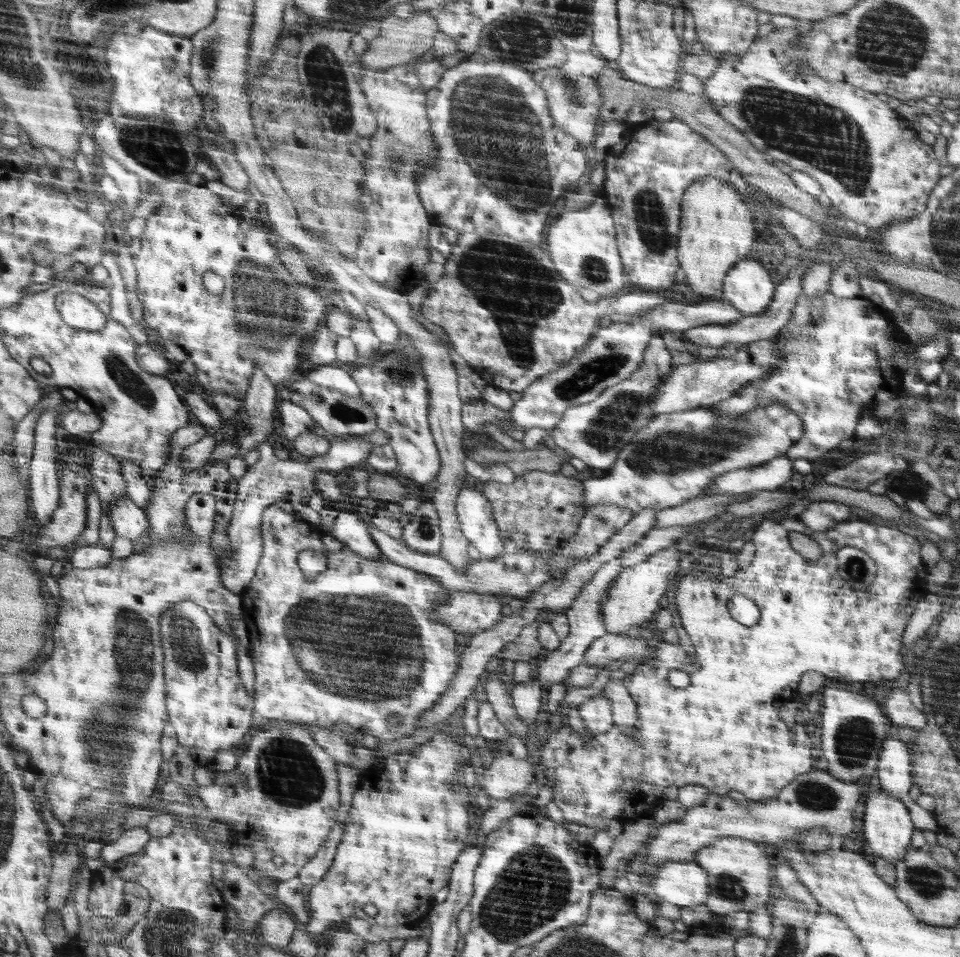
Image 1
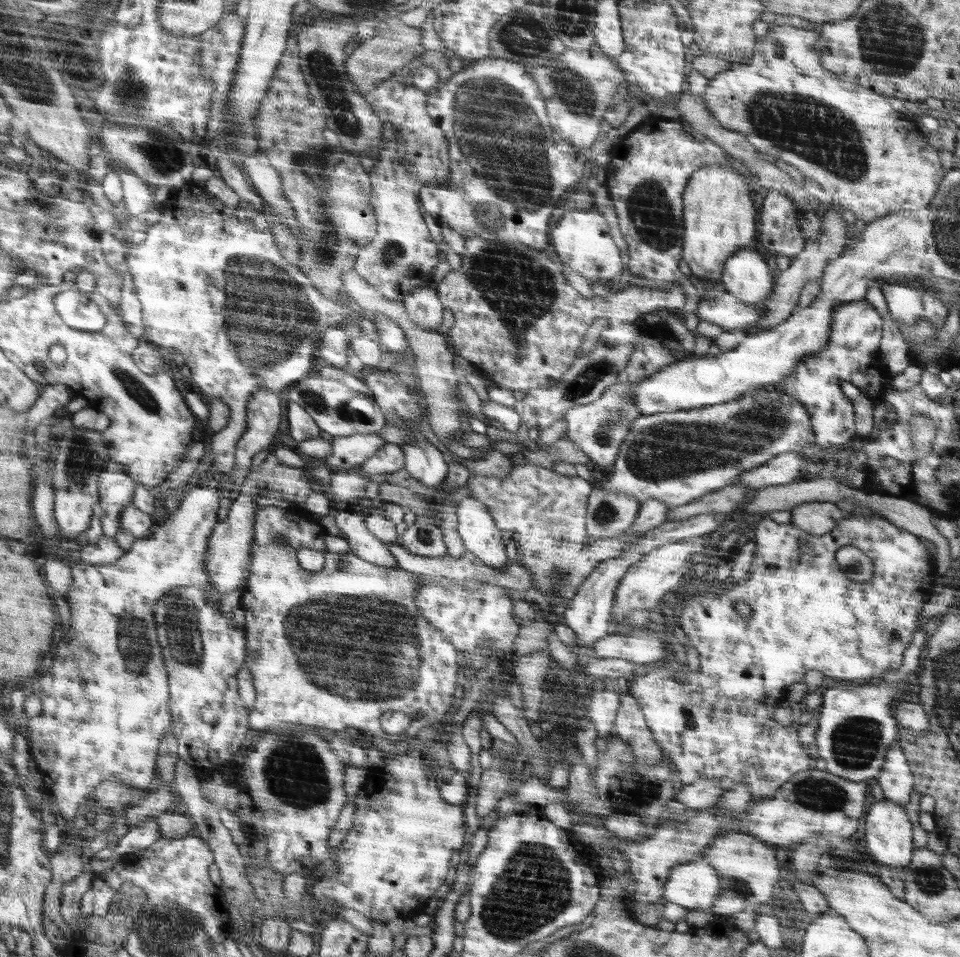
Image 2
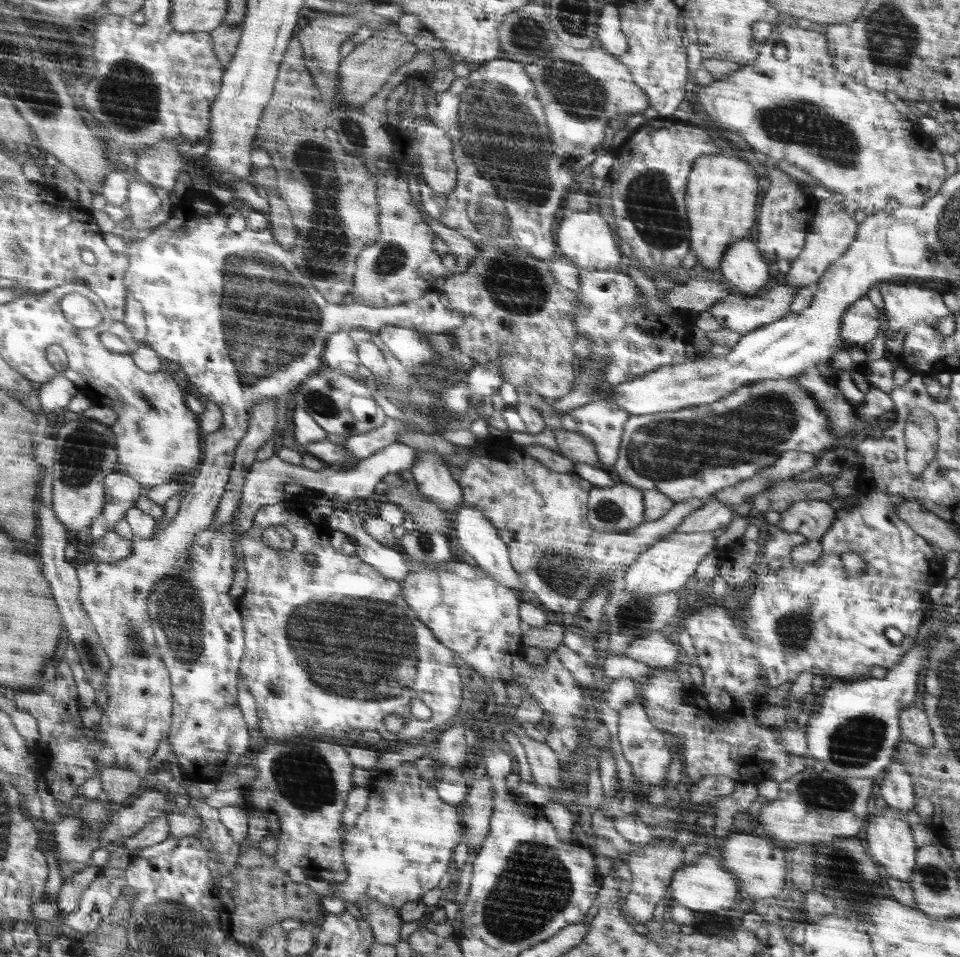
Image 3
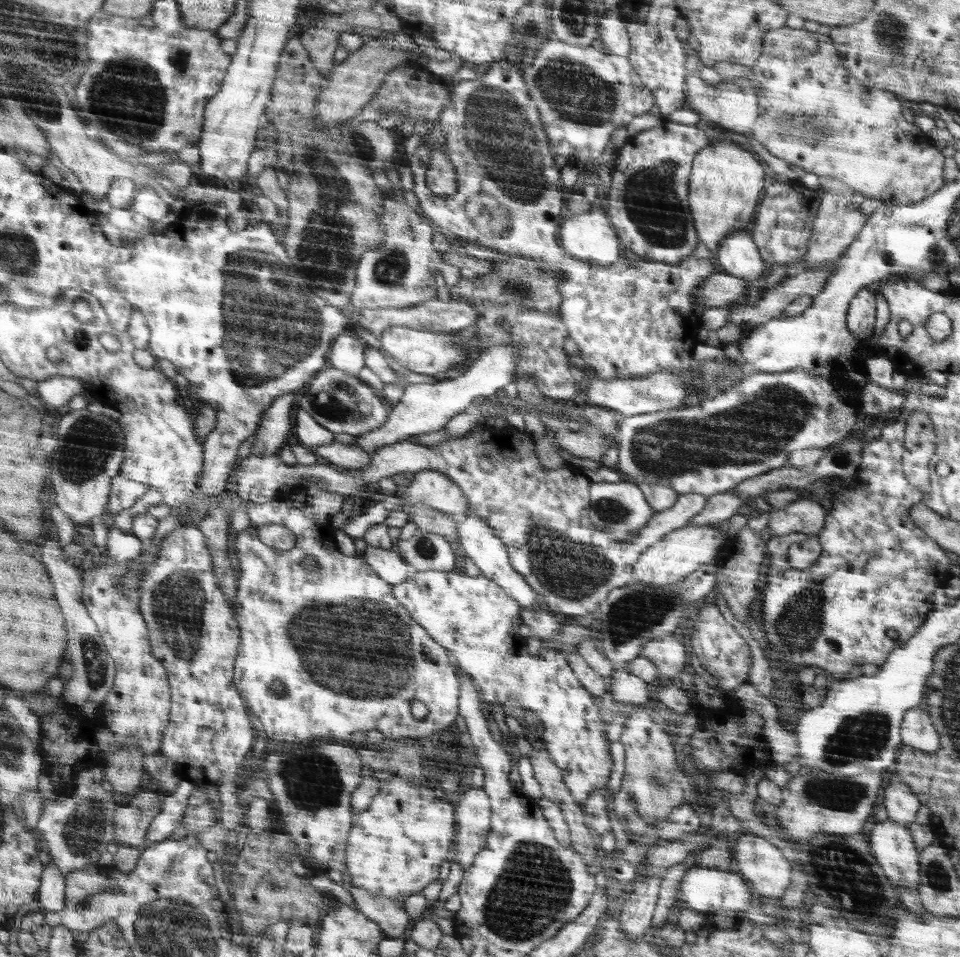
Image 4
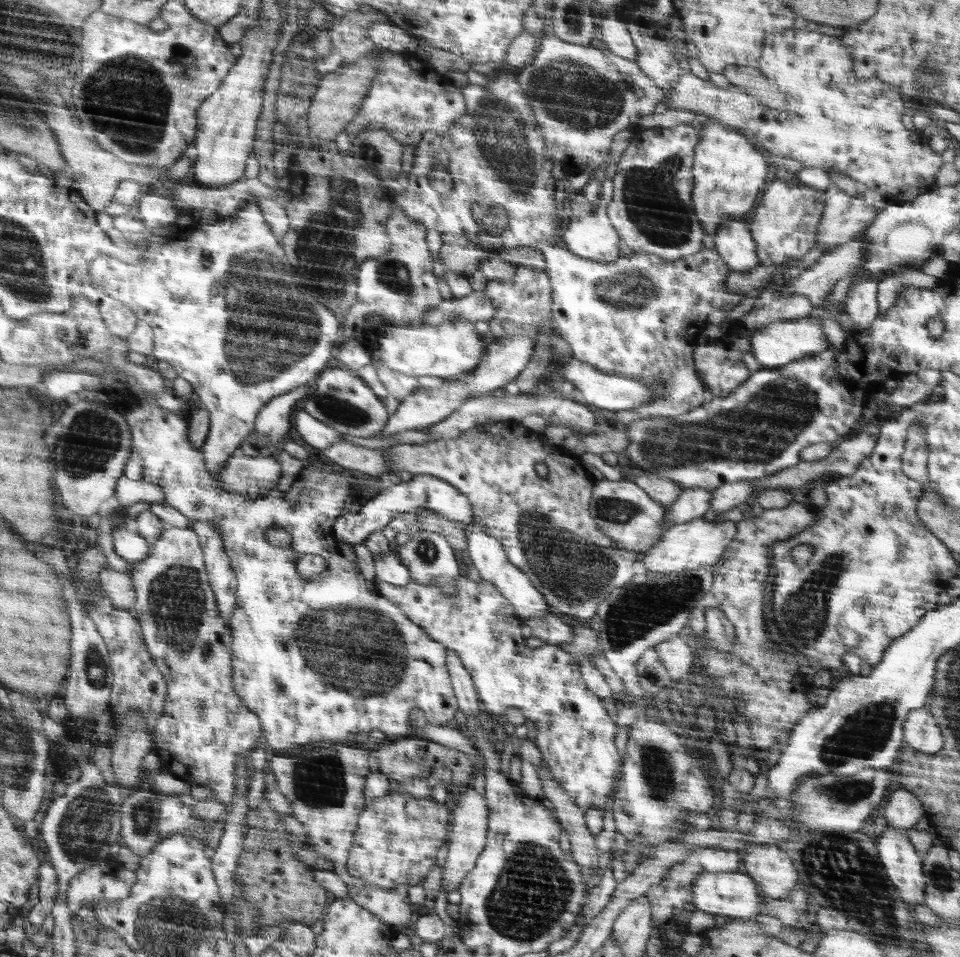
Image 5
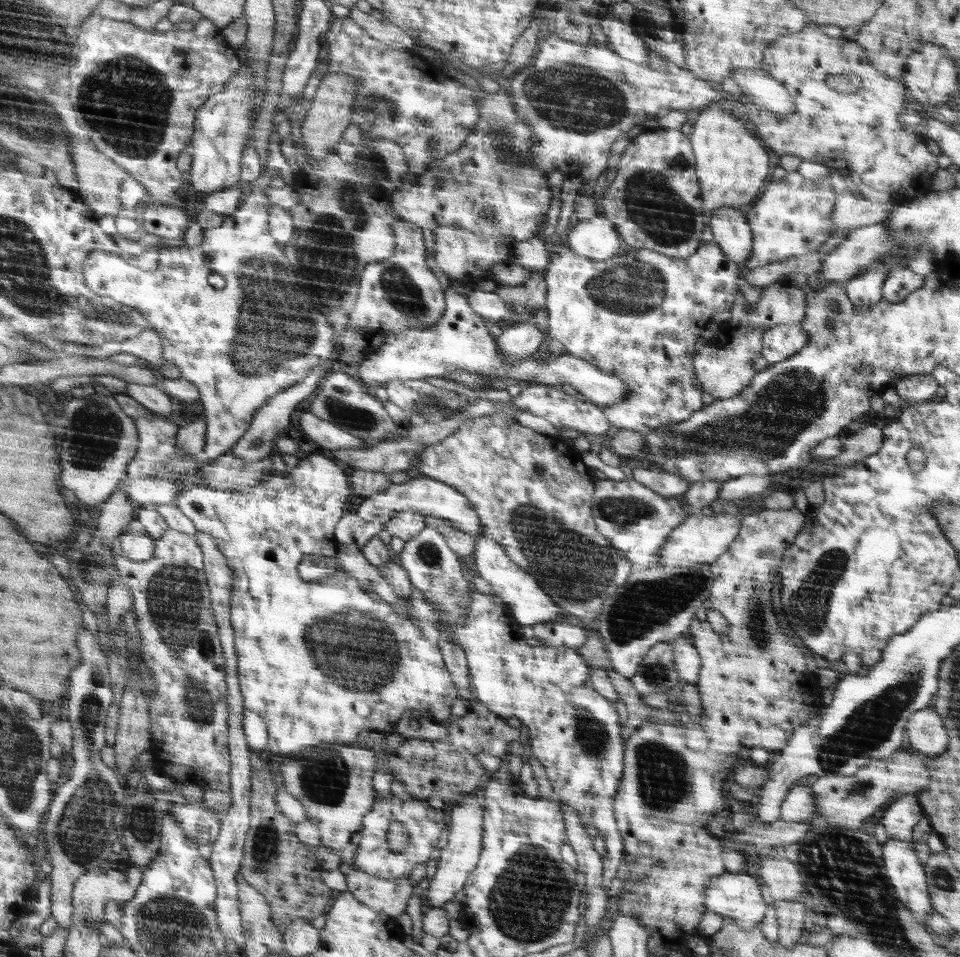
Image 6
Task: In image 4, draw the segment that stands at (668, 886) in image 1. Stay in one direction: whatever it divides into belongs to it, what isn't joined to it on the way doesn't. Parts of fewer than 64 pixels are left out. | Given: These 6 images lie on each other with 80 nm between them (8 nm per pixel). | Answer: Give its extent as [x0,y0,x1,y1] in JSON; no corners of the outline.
[679,868,752,915]

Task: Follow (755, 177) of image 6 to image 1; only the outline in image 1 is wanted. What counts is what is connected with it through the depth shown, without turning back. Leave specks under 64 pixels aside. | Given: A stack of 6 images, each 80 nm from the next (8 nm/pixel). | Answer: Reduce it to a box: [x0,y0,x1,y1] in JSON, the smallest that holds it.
[677,176,754,300]

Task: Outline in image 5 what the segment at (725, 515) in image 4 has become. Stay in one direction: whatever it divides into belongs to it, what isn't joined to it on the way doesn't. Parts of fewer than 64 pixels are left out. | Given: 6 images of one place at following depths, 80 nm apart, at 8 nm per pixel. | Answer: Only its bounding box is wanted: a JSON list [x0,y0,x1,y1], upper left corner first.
[707,479,753,518]

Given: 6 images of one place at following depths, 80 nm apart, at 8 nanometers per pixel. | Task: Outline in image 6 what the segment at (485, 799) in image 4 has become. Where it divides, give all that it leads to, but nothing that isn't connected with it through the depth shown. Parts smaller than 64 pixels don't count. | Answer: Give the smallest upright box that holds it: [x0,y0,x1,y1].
[428,793,484,907]

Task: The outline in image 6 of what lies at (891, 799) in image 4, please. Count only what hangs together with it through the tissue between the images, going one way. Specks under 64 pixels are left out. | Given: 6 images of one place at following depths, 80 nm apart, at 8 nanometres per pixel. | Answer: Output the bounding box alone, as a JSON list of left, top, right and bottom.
[882,795,923,842]

